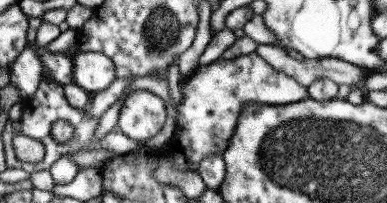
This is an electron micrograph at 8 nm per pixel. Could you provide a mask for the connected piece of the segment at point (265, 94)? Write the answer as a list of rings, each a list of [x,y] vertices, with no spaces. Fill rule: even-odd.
[[[254,52],[243,56],[238,56],[233,60],[214,60],[214,62],[197,67],[188,77],[184,77],[182,99],[177,106],[179,114],[177,131],[172,140],[163,146],[163,157],[167,158],[177,170],[182,172],[195,173],[199,164],[205,156],[211,154],[222,154],[233,136],[235,126],[238,125],[238,118],[242,116],[243,108],[251,102],[256,104],[266,104],[268,106],[278,106],[298,102],[305,98],[307,89],[300,86],[293,78],[287,74],[274,70],[262,58]]]

